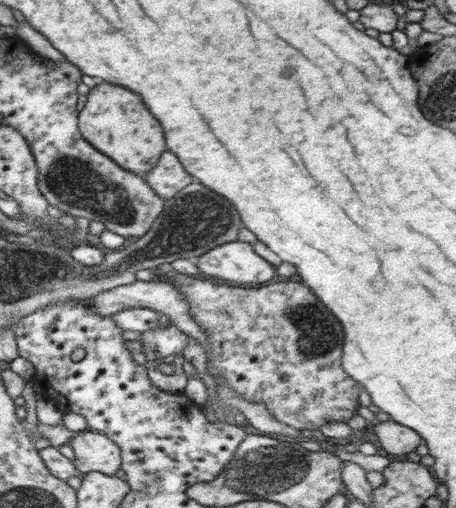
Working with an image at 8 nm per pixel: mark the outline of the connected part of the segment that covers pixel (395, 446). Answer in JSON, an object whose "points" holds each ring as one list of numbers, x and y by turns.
{"points":[[389,419,375,426,374,432,378,436,383,450,388,456,395,457,415,451,417,446,424,443,423,438,407,426]]}

